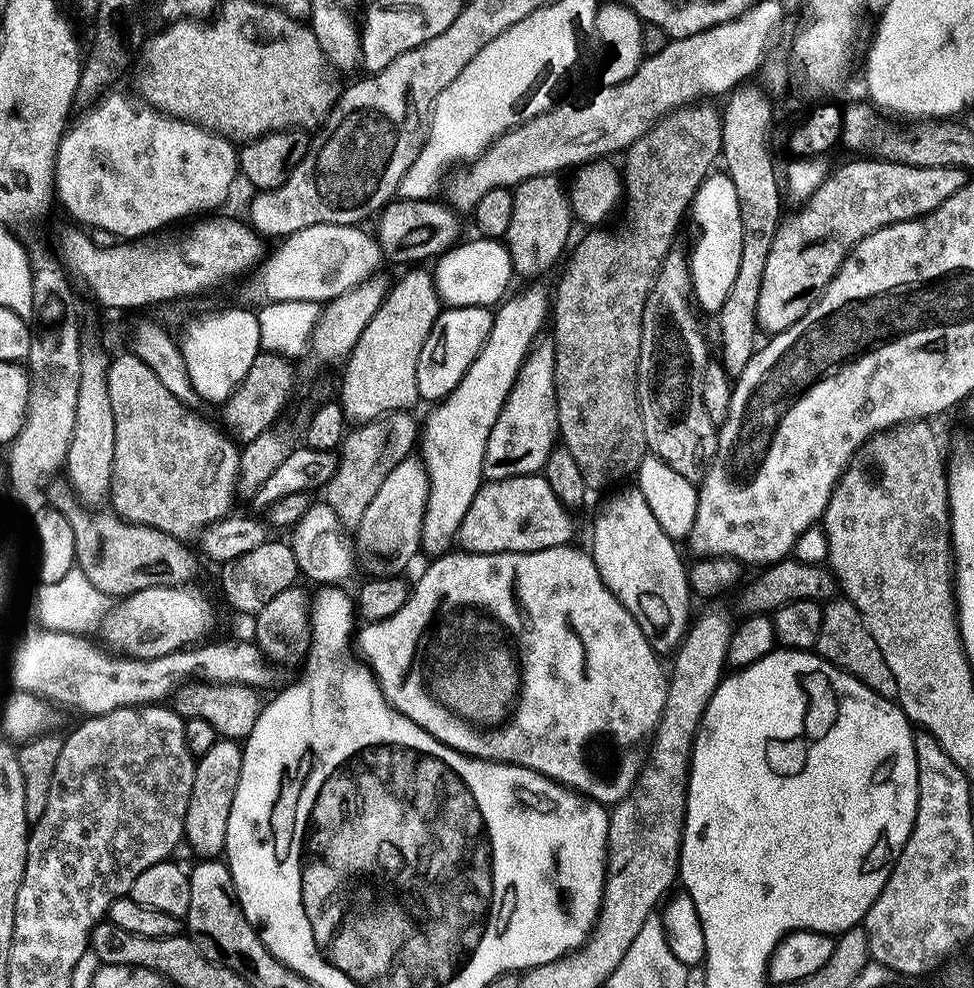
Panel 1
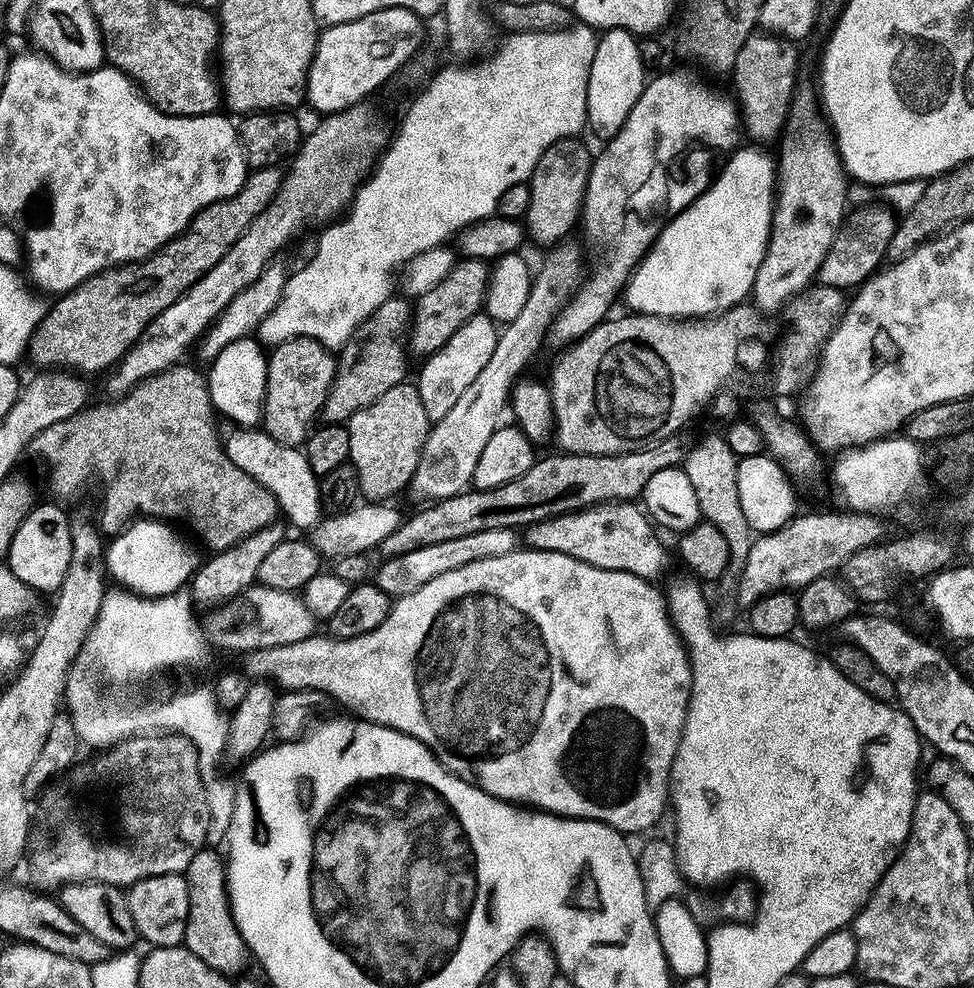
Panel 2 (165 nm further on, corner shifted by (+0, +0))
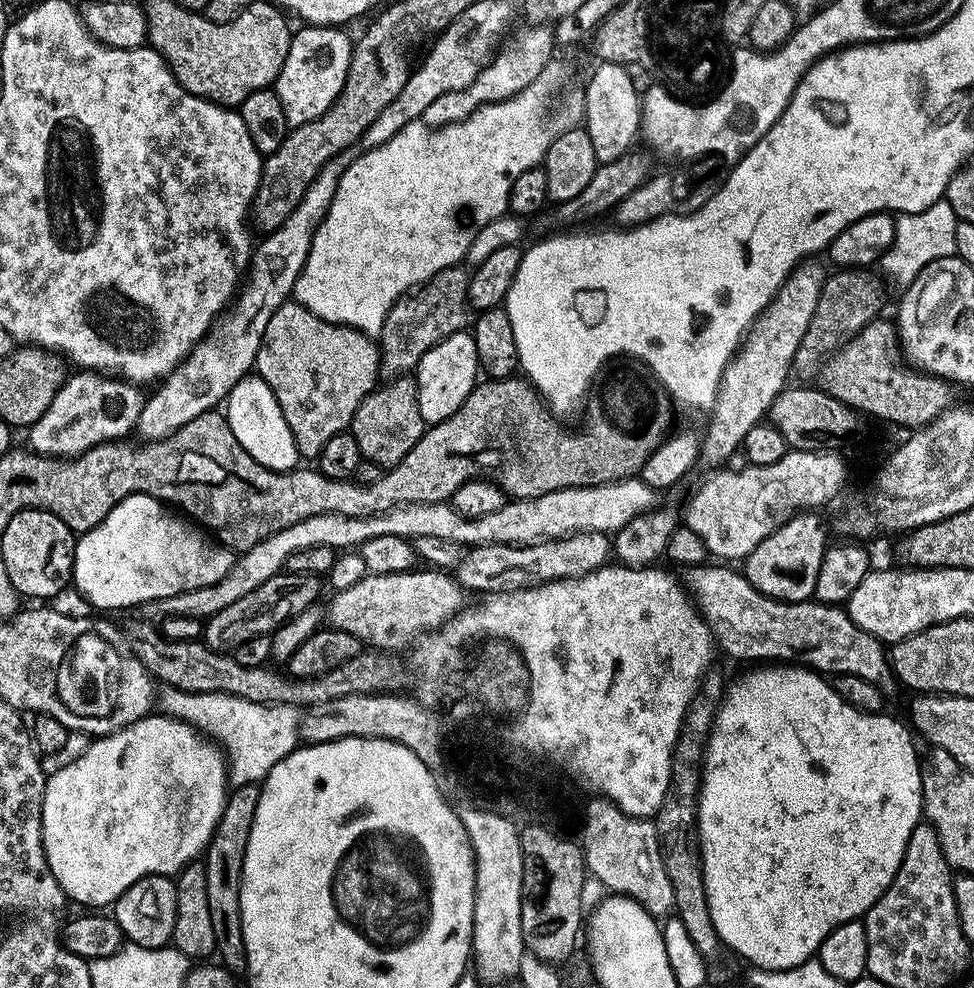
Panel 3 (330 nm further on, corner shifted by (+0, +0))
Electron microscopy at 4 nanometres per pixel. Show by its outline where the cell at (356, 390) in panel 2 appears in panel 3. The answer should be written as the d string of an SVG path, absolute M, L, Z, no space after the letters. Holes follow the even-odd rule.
M457 266L447 268L438 274L431 276L426 283L421 284L400 297L391 310L386 314L384 325L378 337L378 347L380 350L380 376L384 378L395 378L411 373L416 367L416 363L438 342L450 338L450 334L463 332L469 327L470 305L468 303L468 281L469 273L463 272L463 267Z

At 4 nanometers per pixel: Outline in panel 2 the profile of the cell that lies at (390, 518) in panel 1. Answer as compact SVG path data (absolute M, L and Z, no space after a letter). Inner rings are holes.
M572 238L560 241L547 252L549 253L537 274L535 271L529 283L522 310L497 335L494 352L490 354L489 361L482 366L481 373L454 402L453 409L435 421L429 429L410 485L411 489L415 489L420 495L428 496L427 499L444 500L446 497L454 497L460 492L467 491L472 484L474 469L483 447L496 429L505 423L504 412L506 416L511 391L517 378L522 374L520 372L539 350L544 336L546 340L557 313L583 284L582 250Z

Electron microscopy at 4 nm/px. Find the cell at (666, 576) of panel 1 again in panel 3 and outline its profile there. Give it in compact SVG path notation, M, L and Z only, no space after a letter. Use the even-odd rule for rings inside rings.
M788 666L786 670L770 670L768 672L758 672L756 674L748 672L736 685L731 685L728 691L725 691L724 699L720 701L719 708L716 709L716 720L712 724L712 733L708 735L708 747L704 758L704 774L700 781L700 803L698 805L698 835L700 837L700 858L704 861L704 885L706 886L706 898L708 899L708 909L710 918L714 922L714 930L721 941L724 940L740 956L745 956L755 967L769 972L784 972L788 968L797 968L799 964L805 964L807 960L813 959L819 953L822 942L838 926L842 926L851 920L860 920L865 912L882 898L882 894L894 882L894 874L900 868L900 863L906 850L906 842L910 834L915 830L916 825L921 823L922 813L924 811L924 799L922 798L922 778L920 769L922 767L921 757L916 757L916 748L912 745L913 733L909 725L903 724L900 720L895 720L889 714L877 714L874 712L859 712L854 705L846 703L844 699L836 692L831 683L828 684L821 673L805 666Z

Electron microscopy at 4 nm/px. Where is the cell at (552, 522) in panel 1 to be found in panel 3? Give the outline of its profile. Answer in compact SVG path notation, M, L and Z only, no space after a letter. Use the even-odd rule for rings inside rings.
M692 566L687 569L688 572L684 576L683 583L686 585L687 591L690 593L691 599L694 601L695 607L698 609L702 620L712 627L712 632L716 635L718 643L724 647L724 652L728 656L733 656L736 660L788 660L784 662L793 662L821 674L835 674L836 676L863 676L865 673L880 672L886 668L886 648L881 641L875 636L871 636L866 630L856 625L848 616L847 611L843 607L833 606L830 604L821 604L819 600L813 598L811 600L803 600L802 602L790 602L787 604L784 600L771 600L766 594L762 594L754 586L750 586L750 582L745 578L743 571L734 569L732 566L722 566L726 568L708 568L709 566Z

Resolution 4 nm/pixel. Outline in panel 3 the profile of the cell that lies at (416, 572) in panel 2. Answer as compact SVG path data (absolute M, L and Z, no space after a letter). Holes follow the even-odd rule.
M575 532L565 538L545 540L537 544L481 544L471 547L457 567L456 580L461 587L481 592L514 592L531 584L552 580L576 579L607 565L613 553L611 537L605 532Z

